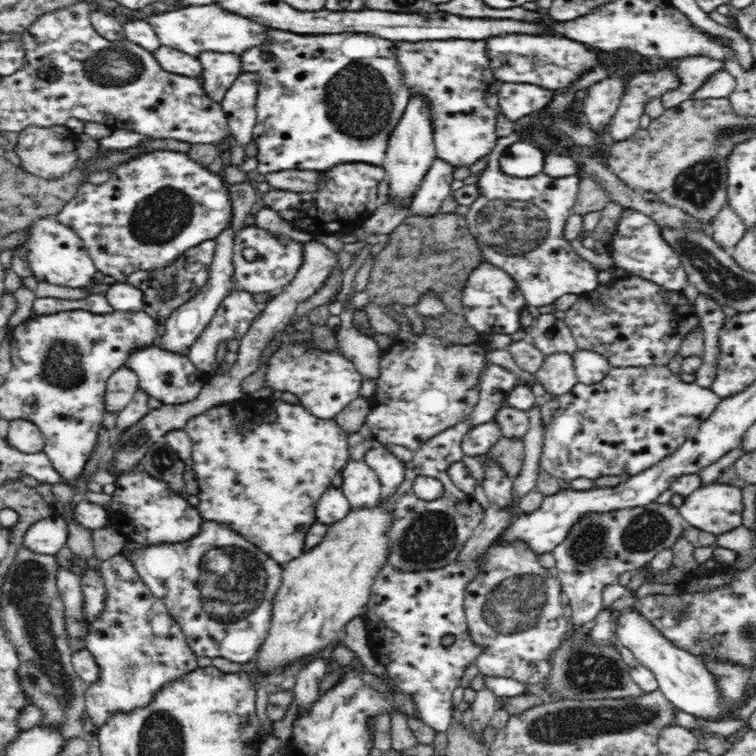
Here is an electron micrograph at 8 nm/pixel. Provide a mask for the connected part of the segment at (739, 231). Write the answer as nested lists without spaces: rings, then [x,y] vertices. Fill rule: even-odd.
[[[728,204],[719,210],[707,226],[714,242],[725,251],[733,250],[747,230],[743,220]]]

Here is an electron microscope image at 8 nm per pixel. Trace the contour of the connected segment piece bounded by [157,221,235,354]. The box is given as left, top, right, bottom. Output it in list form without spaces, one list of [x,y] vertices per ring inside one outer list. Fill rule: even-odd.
[[[231,221],[228,228],[224,228],[220,235],[214,238],[216,241],[216,250],[214,250],[214,260],[210,266],[210,278],[204,288],[196,293],[192,300],[182,303],[164,322],[166,331],[162,335],[160,342],[157,345],[160,348],[176,354],[186,354],[188,348],[199,338],[199,335],[210,324],[212,316],[216,314],[218,306],[231,293],[232,287],[235,284],[234,265],[232,260],[234,246],[234,231],[232,231]]]

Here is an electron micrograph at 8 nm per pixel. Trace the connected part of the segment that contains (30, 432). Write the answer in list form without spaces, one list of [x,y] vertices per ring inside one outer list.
[[[28,420],[9,421],[9,444],[26,454],[40,453],[45,447],[45,438],[41,430]]]

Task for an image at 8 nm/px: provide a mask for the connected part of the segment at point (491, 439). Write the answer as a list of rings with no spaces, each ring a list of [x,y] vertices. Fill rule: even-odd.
[[[495,420],[471,428],[461,440],[461,449],[466,456],[478,457],[487,454],[501,437],[501,428]]]

